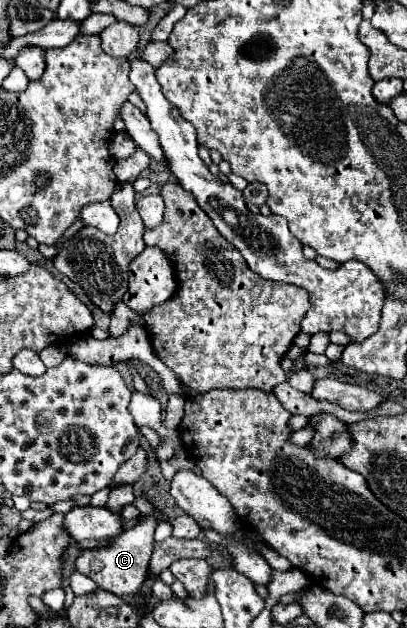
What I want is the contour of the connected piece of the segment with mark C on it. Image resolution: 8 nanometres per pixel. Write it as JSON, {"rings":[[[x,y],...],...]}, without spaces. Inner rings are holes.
{"rings":[[[156,515],[144,517],[132,531],[122,533],[118,539],[114,539],[106,547],[96,547],[96,549],[84,549],[78,559],[76,559],[76,569],[84,575],[88,575],[96,585],[104,591],[112,591],[132,603],[134,607],[142,607],[144,599],[136,599],[134,593],[138,593],[138,587],[144,583],[148,565],[150,565],[150,553],[154,545],[154,529],[158,525]]]}

